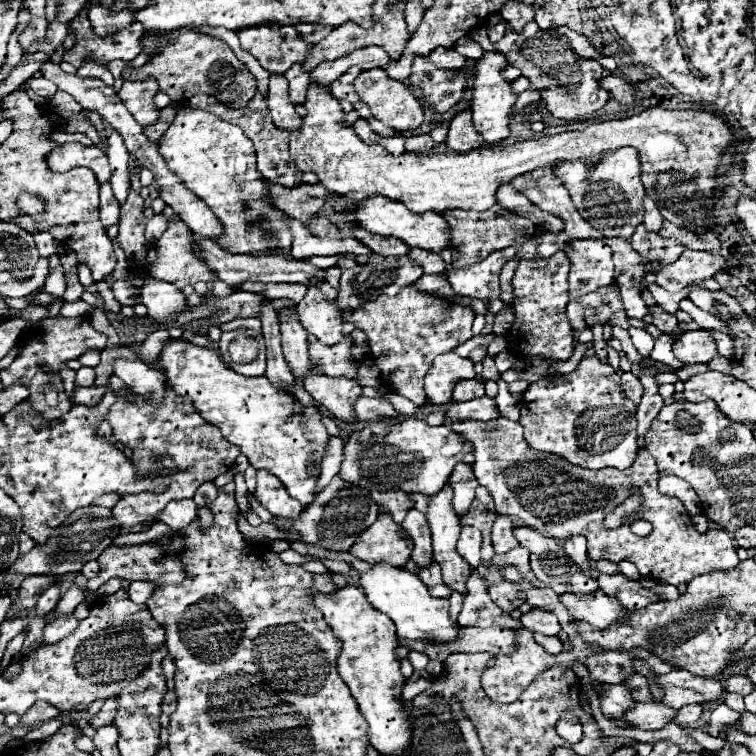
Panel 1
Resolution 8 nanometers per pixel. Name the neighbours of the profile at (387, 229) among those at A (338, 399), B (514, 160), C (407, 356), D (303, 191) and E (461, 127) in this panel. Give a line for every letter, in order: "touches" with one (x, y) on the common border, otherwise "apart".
A: apart
B: touches (402, 202)
C: apart
D: apart
E: apart

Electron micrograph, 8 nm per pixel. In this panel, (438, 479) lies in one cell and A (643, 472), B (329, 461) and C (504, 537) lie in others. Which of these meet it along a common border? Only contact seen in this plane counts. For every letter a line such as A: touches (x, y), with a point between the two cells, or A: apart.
A: touches (465, 440)
B: touches (343, 457)
C: apart

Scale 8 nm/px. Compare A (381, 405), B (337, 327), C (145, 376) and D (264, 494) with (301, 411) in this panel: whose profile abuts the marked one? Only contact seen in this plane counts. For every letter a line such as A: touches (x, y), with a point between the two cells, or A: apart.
A: apart
B: apart
C: touches (162, 372)
D: touches (283, 485)

